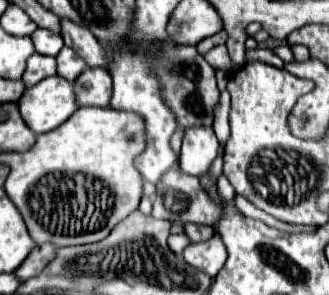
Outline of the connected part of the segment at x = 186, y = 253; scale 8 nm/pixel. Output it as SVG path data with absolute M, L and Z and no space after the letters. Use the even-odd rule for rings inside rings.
M213 234L209 240L203 240L199 244L189 244L183 250L183 258L187 264L207 272L211 278L223 268L227 260L227 250L219 234Z

